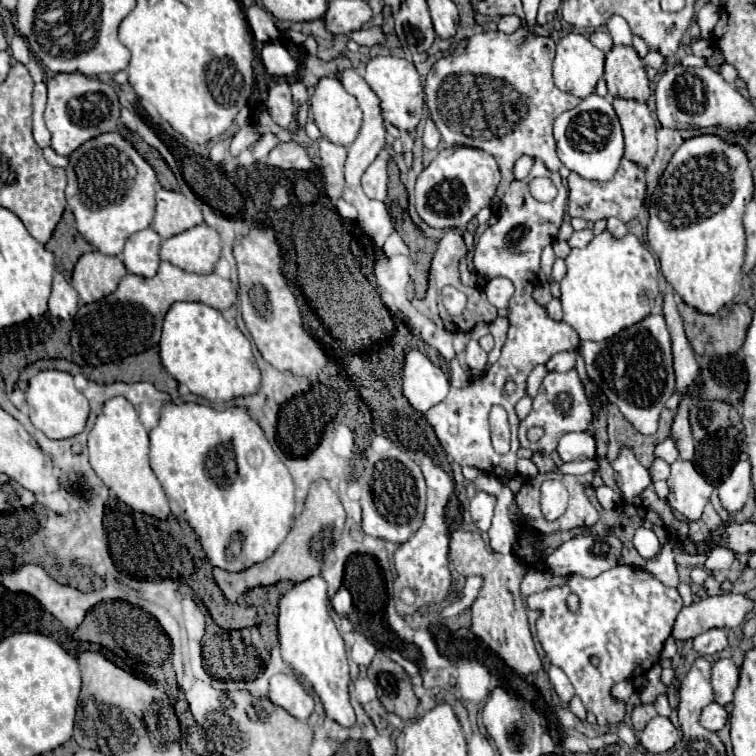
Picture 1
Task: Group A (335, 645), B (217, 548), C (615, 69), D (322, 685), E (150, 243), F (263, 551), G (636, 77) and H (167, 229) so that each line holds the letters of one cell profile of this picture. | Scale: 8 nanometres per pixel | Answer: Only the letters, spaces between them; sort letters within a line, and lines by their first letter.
A D
B F
C G
E
H

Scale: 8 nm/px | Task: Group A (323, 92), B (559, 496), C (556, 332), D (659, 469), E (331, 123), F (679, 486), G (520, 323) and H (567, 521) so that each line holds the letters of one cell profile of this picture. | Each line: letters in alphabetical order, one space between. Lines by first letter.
A E
B
C G
D
F
H

